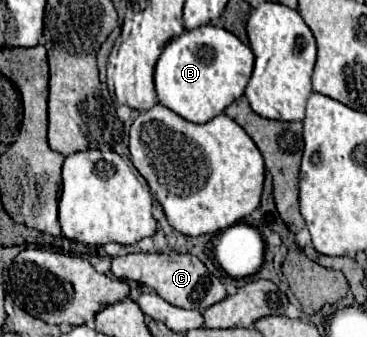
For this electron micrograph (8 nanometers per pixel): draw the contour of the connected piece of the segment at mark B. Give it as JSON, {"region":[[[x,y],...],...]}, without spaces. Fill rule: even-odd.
{"region":[[[212,24],[186,30],[170,40],[156,64],[156,92],[162,106],[170,108],[188,122],[204,124],[222,114],[236,98],[244,94],[254,68],[252,50],[232,32]]]}

